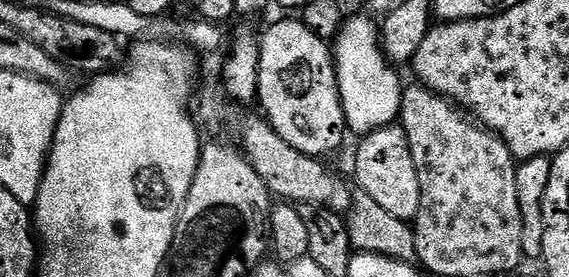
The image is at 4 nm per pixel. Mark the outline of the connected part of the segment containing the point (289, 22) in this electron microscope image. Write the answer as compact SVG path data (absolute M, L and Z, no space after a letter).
M284 16L281 22L276 22L268 31L263 31L260 39L260 75L258 84L258 106L261 106L263 117L271 124L278 136L286 140L298 152L313 156L332 154L344 142L346 127L344 124L344 109L340 99L340 89L336 83L336 64L334 50L325 39L319 38L299 17Z

